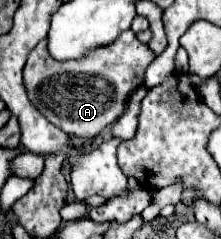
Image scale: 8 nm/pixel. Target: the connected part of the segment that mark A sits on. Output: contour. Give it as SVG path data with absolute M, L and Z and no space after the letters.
M132 30L122 32L118 36L116 42L102 46L102 48L94 48L88 50L82 58L76 60L54 60L48 54L48 40L38 42L38 46L28 54L28 62L24 66L24 84L28 90L28 96L32 100L32 104L60 130L64 130L66 134L74 136L74 138L82 138L82 140L92 140L96 134L100 134L106 126L110 126L120 112L124 112L124 104L128 94L136 88L142 86L144 82L144 72L148 68L148 64L154 60L154 54L150 52L150 48L146 44L142 44L136 34Z

